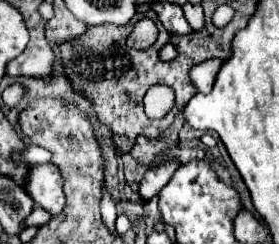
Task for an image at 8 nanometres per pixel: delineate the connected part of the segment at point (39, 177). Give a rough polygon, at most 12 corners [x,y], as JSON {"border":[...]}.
{"border":[[53,163],[31,167],[27,193],[51,215],[65,207],[63,177]]}

